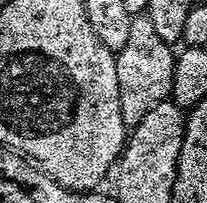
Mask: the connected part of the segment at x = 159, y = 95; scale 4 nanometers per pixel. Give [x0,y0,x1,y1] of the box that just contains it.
[116,17,177,127]

